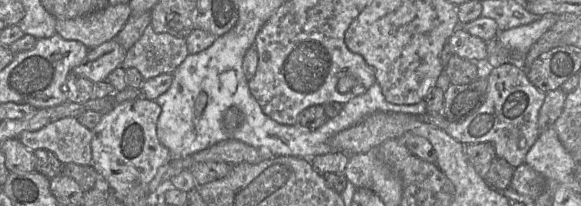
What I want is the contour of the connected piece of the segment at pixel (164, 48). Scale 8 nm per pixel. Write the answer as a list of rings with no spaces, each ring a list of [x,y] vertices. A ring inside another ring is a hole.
[[[149,25],[140,39],[126,51],[121,67],[124,69],[135,68],[141,73],[144,80],[148,80],[165,73],[173,74],[188,55],[186,37],[177,37],[168,33],[157,33]]]

